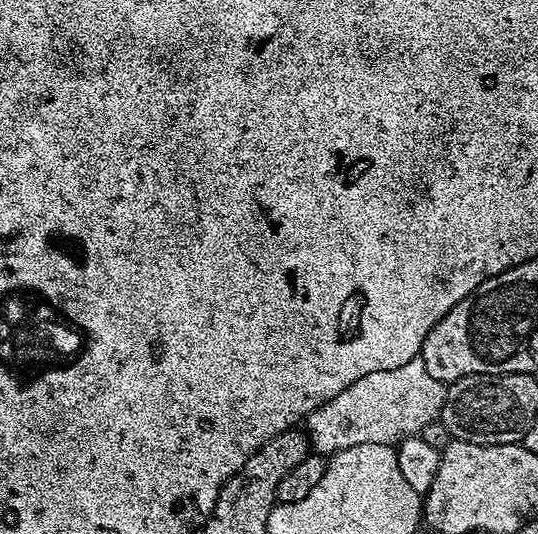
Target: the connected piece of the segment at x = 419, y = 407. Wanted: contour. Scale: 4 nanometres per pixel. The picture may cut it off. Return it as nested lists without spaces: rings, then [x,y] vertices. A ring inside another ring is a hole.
[[[419,357],[398,365],[398,369],[369,373],[308,414],[306,434],[311,450],[331,457],[354,445],[396,445],[401,439],[419,436],[439,420],[447,392],[446,384],[428,372]]]

